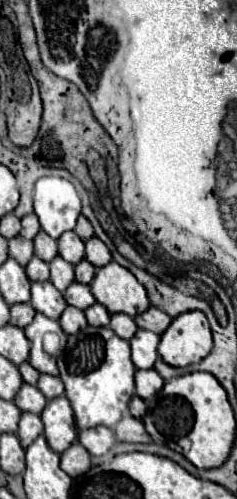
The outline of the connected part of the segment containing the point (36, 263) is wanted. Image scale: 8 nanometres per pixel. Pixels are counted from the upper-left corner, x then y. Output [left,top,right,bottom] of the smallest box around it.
[26,257,50,281]

